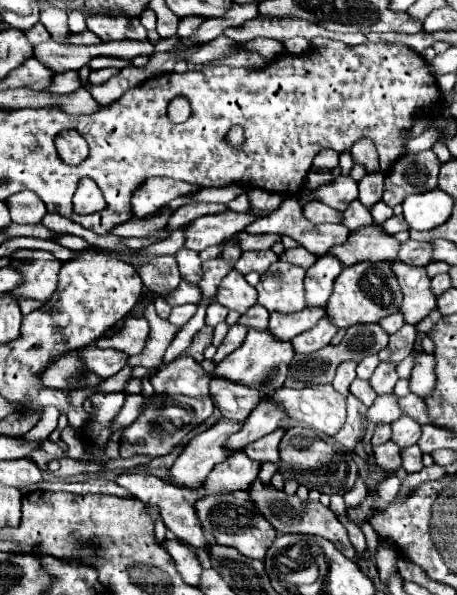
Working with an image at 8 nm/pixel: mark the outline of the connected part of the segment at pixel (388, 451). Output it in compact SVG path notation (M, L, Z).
M385 442L381 446L373 448L375 454L375 462L385 470L385 472L395 472L401 464L401 456L399 456L399 446L395 446L395 442Z

